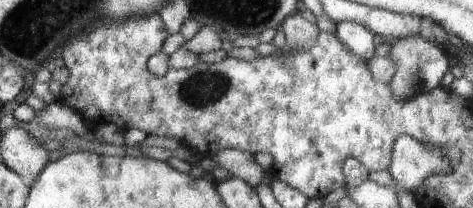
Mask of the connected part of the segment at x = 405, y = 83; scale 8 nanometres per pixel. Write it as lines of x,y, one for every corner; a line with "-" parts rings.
420,35
395,38
392,40
388,56
395,66
394,74
389,82
391,95
398,103
430,92
438,86
442,76
450,68
446,50
437,42
424,39

